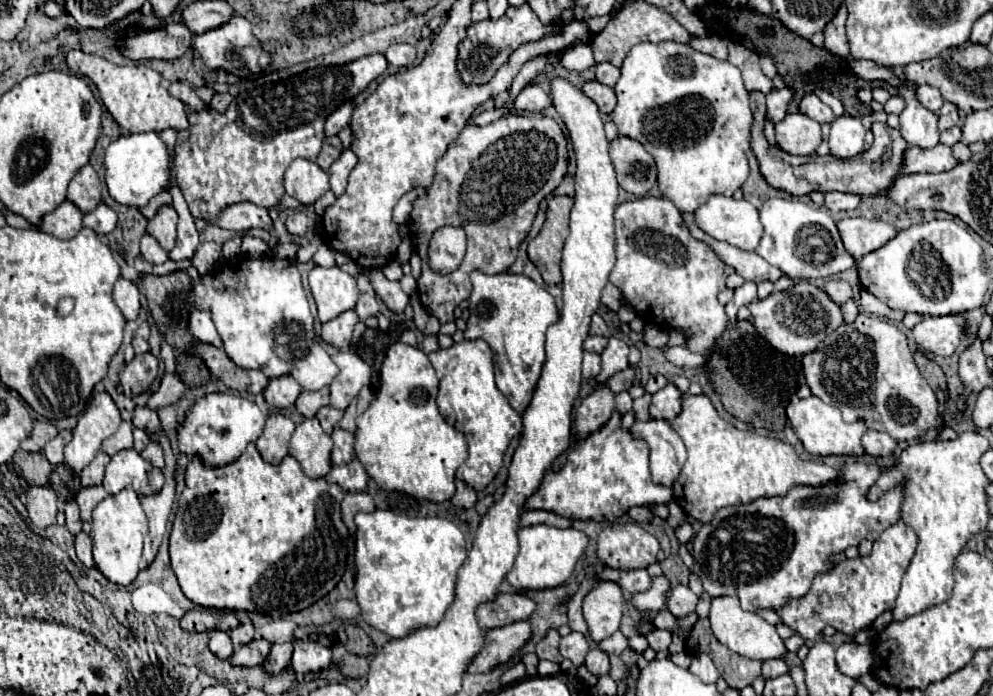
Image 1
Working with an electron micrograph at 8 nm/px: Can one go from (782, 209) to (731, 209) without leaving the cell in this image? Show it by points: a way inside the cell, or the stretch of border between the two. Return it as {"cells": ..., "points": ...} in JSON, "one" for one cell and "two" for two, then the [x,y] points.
{"cells":"two","points":[[756,251],[756,248],[758,247],[758,244],[760,243],[760,240],[763,236],[763,226],[762,221],[760,220],[759,209]]}

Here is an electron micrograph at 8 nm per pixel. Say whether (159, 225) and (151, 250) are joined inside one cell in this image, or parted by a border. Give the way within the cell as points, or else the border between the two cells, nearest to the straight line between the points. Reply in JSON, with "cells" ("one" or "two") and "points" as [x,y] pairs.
{"cells":"two","points":[[147,233],[150,234],[150,236],[156,238],[156,240],[160,242],[160,244],[166,250],[169,251]]}

